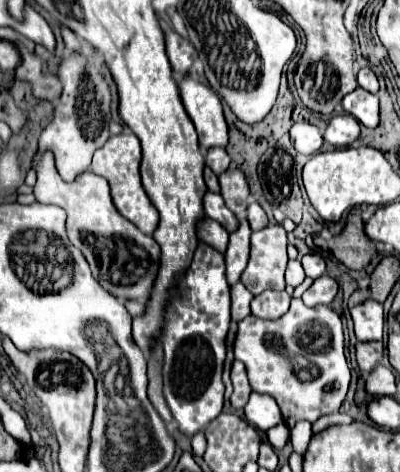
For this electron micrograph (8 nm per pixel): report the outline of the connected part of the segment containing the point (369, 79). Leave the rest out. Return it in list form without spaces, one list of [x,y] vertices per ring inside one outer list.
[[[361,69],[361,71],[359,71],[359,77],[357,77],[357,81],[359,81],[359,87],[367,89],[369,93],[377,94],[377,91],[379,91],[377,77],[375,77],[375,73],[373,73],[371,69]]]

